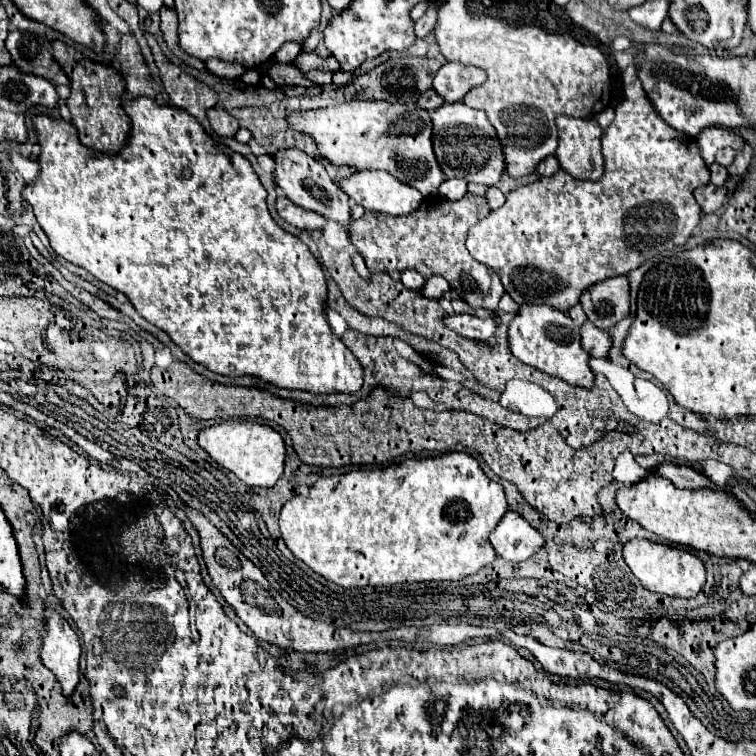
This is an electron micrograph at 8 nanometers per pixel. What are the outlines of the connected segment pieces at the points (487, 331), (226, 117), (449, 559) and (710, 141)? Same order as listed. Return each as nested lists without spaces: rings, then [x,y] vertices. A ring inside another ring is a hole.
[[[469,314],[447,316],[443,322],[449,330],[453,330],[459,336],[469,338],[469,340],[487,340],[493,336],[493,332],[497,328],[497,318],[481,320],[477,316],[469,316]]]
[[[211,108],[207,112],[207,118],[211,122],[211,128],[219,134],[219,136],[225,136],[225,138],[233,138],[235,132],[239,130],[239,122],[235,116],[231,116],[227,110],[223,108]]]
[[[463,452],[437,458],[407,460],[373,470],[353,470],[319,478],[309,496],[285,502],[279,528],[287,548],[313,572],[344,588],[385,586],[403,582],[461,580],[477,574],[497,558],[487,536],[509,510],[501,484],[489,480],[479,462]]]
[[[709,126],[709,128],[703,128],[701,134],[697,136],[697,144],[701,148],[701,156],[703,160],[711,166],[715,162],[715,152],[719,148],[725,148],[725,146],[731,146],[735,150],[741,150],[743,146],[743,140],[741,136],[737,136],[735,132],[727,130],[727,128],[721,128],[721,126]]]

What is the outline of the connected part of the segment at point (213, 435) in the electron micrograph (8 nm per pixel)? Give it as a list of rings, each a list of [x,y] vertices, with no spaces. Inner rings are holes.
[[[221,422],[199,432],[199,446],[207,450],[219,465],[231,470],[247,486],[275,486],[283,474],[283,462],[287,456],[283,436],[265,424],[255,422]],[[245,474],[245,478],[241,478]]]

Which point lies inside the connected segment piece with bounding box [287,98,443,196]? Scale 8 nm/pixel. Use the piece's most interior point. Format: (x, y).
(363, 134)

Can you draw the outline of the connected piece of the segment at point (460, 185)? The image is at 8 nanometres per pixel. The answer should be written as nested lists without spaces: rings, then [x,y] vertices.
[[[445,180],[439,186],[439,194],[447,200],[459,200],[467,194],[467,182],[463,182],[463,180]]]

